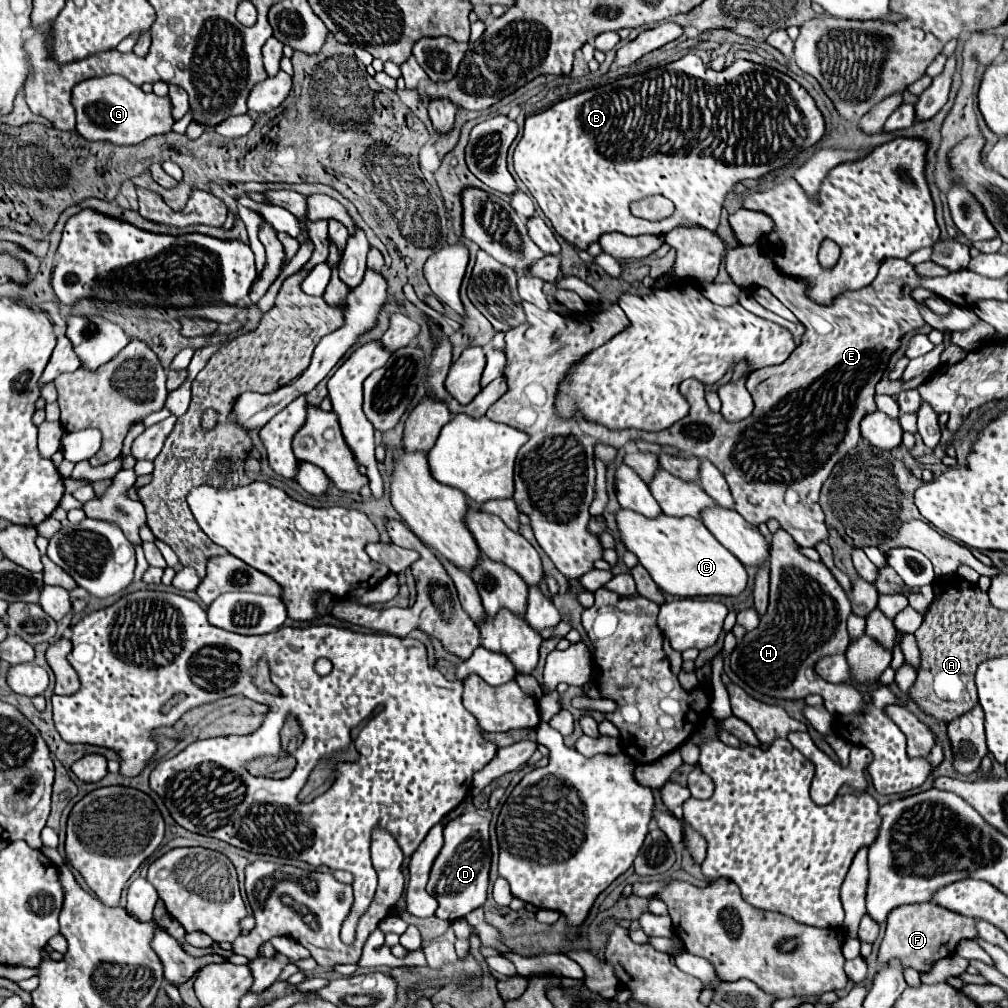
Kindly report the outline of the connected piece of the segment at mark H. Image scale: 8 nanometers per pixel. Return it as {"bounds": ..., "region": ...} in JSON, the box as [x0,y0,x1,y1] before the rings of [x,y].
{"bounds":[731,529,865,715],"region":[[[777,529],[771,537],[771,597],[769,597],[769,609],[767,615],[761,619],[759,627],[755,631],[749,631],[743,641],[735,647],[731,665],[735,673],[755,691],[775,697],[775,699],[805,699],[807,695],[821,695],[825,699],[825,709],[831,715],[855,715],[865,709],[863,693],[857,691],[851,683],[829,683],[821,679],[815,673],[815,663],[825,655],[843,655],[849,647],[849,635],[847,635],[847,619],[853,613],[849,597],[841,589],[841,585],[835,581],[833,573],[817,561],[811,561],[801,553],[801,547],[797,541],[785,531]]]}

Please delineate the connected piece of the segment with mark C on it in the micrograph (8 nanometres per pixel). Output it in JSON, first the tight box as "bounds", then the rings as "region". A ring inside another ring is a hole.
{"bounds":[617,509,749,597],"region":[[[621,509],[617,513],[621,541],[639,557],[661,591],[675,597],[737,597],[747,589],[749,575],[741,561],[727,551],[695,517],[659,515],[647,519],[635,511]]]}

